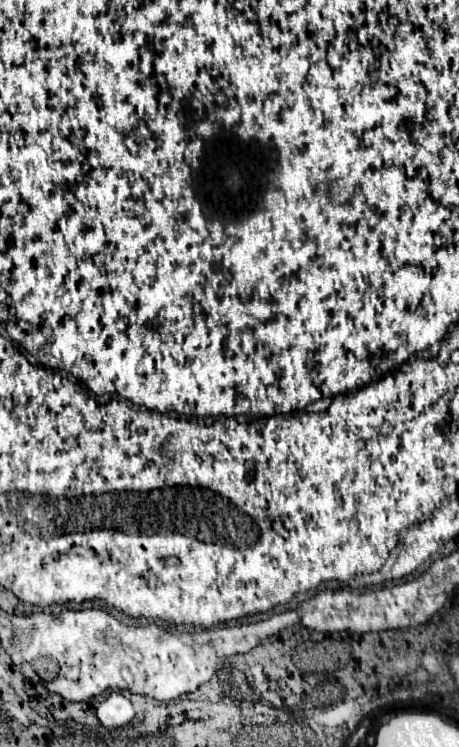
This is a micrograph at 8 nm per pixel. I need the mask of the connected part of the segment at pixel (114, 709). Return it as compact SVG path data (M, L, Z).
M110 693L106 701L98 705L98 719L104 727L120 727L134 719L132 703L122 693Z

